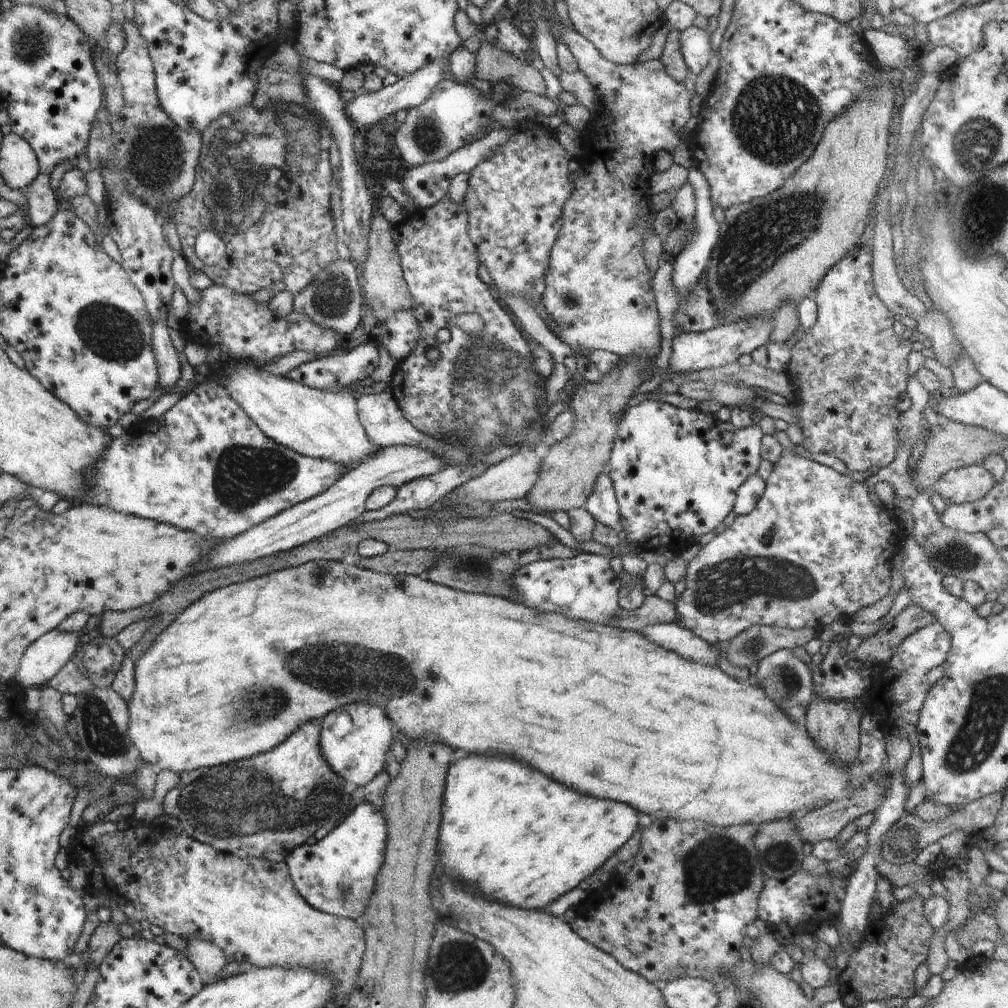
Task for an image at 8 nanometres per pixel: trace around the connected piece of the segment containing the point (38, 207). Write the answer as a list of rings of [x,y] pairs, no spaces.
[[[43,173],[23,190],[28,200],[28,214],[32,227],[46,224],[60,207],[59,198],[52,190],[49,176]]]

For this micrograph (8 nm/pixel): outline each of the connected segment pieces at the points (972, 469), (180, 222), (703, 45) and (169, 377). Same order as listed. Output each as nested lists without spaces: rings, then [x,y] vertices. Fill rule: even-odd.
[[[982,464],[968,465],[949,470],[934,484],[933,491],[938,492],[947,504],[974,502],[983,499],[996,484],[994,474]]]
[[[277,102],[266,105],[263,109],[256,110],[252,104],[240,111],[233,112],[231,115],[224,115],[216,122],[209,125],[203,136],[203,150],[200,156],[200,176],[196,183],[196,192],[189,192],[184,200],[179,200],[173,208],[173,216],[171,220],[176,227],[179,239],[182,241],[182,255],[190,262],[196,271],[206,273],[213,283],[224,285],[234,292],[242,294],[254,294],[258,290],[270,290],[272,294],[277,295],[280,291],[288,291],[293,298],[304,291],[312,282],[316,280],[316,276],[322,272],[324,267],[328,267],[338,258],[336,252],[336,234],[334,234],[334,222],[332,222],[332,214],[330,214],[330,180],[332,180],[332,170],[330,170],[330,162],[328,162],[328,148],[330,148],[331,128],[329,124],[316,112],[308,106],[297,105],[294,103]],[[210,229],[214,231],[225,242],[227,253],[224,258],[219,260],[217,267],[205,265],[195,253],[193,249],[195,238],[203,230]]]
[[[696,25],[689,26],[681,31],[679,43],[687,67],[698,76],[708,64],[713,53],[709,32]]]
[[[154,321],[152,323],[152,348],[155,349],[156,360],[159,363],[162,391],[176,384],[180,378],[182,366],[178,360],[178,352],[172,345],[168,329],[167,321]]]

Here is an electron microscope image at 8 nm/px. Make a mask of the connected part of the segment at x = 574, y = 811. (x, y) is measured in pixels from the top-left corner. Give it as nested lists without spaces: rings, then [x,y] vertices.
[[[458,754],[449,765],[447,781],[445,786],[445,796],[443,801],[443,811],[441,814],[440,842],[438,842],[438,856],[447,870],[447,873],[456,878],[460,887],[474,889],[490,900],[500,900],[500,903],[510,907],[521,909],[544,911],[549,909],[550,904],[560,898],[566,892],[578,887],[582,880],[592,876],[608,858],[617,852],[628,842],[628,839],[640,828],[638,825],[638,811],[628,804],[621,802],[608,802],[591,796],[580,796],[578,792],[572,792],[570,788],[564,788],[564,784],[554,782],[552,778],[524,766],[516,764],[514,760],[504,760],[496,756],[464,756]]]

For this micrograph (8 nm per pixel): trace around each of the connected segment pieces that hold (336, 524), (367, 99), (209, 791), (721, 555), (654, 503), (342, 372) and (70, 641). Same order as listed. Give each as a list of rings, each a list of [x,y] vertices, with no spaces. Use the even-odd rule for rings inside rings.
[[[412,445],[381,448],[371,457],[365,458],[359,465],[347,470],[346,474],[322,495],[316,495],[304,503],[290,507],[266,519],[250,531],[219,542],[213,549],[211,558],[206,563],[201,563],[191,574],[210,567],[221,567],[246,561],[254,562],[262,558],[268,559],[277,552],[289,551],[300,545],[311,543],[313,540],[322,539],[323,536],[354,523],[365,511],[367,498],[379,487],[392,485],[399,489],[411,480],[432,477],[444,467],[447,467],[447,460],[430,449]]]
[[[449,58],[432,61],[426,63],[411,75],[401,78],[392,85],[383,86],[376,92],[358,92],[354,98],[345,103],[347,117],[351,120],[353,126],[361,132],[373,125],[380,125],[385,116],[390,116],[390,114],[396,114],[400,110],[408,110],[409,108],[422,104],[429,97],[429,94],[435,90],[436,85],[444,79],[444,66],[448,64]]]
[[[312,722],[304,724],[296,731],[292,736],[284,742],[284,744],[276,747],[272,751],[265,752],[263,755],[253,756],[251,759],[242,759],[240,764],[224,764],[220,766],[210,767],[204,770],[201,777],[192,783],[180,788],[180,798],[178,798],[178,806],[180,807],[180,815],[177,818],[183,828],[183,832],[194,840],[201,843],[211,845],[212,848],[219,850],[220,852],[230,853],[236,855],[237,850],[242,847],[256,848],[262,852],[262,858],[282,858],[287,856],[295,848],[302,846],[310,836],[314,836],[314,832],[320,828],[320,826],[326,826],[330,824],[332,828],[338,827],[338,824],[343,823],[344,819],[350,815],[350,794],[344,792],[344,779],[331,768],[331,765],[327,763],[327,760],[323,757],[322,745],[320,742],[320,735],[322,734],[322,728],[320,722]]]
[[[782,451],[778,462],[773,466],[768,480],[765,481],[765,491],[758,504],[747,515],[737,516],[722,534],[714,536],[706,545],[702,546],[697,556],[687,564],[685,574],[686,587],[677,600],[674,602],[675,611],[679,618],[680,626],[691,630],[693,634],[705,640],[708,644],[728,642],[739,632],[746,630],[749,626],[768,625],[777,627],[786,627],[789,629],[814,629],[820,634],[824,626],[828,626],[834,620],[844,621],[854,617],[861,608],[873,605],[882,600],[890,588],[891,581],[891,561],[900,549],[907,537],[901,524],[893,513],[893,509],[886,508],[884,503],[879,503],[876,494],[868,491],[867,481],[857,482],[836,472],[833,468],[806,457],[792,453],[791,451]]]
[[[652,400],[628,407],[615,434],[607,472],[619,504],[620,529],[626,532],[625,543],[634,542],[641,550],[664,546],[676,554],[698,544],[704,534],[714,530],[732,512],[740,485],[756,474],[762,460],[763,436],[758,423],[739,429],[697,408],[681,409]]]
[[[364,343],[337,356],[325,355],[302,363],[286,377],[313,389],[337,393],[352,382],[368,378],[378,364],[378,349],[372,343]]]
[[[56,629],[36,639],[27,648],[17,670],[15,680],[25,689],[30,686],[42,686],[51,682],[60,669],[70,660],[80,647],[79,631],[61,631]]]

